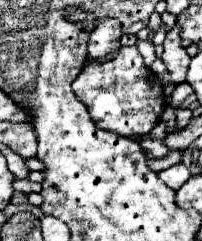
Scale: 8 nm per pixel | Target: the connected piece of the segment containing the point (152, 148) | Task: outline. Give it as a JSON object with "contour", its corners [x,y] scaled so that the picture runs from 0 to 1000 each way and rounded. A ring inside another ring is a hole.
{"contour":[[[693,564],[683,589],[693,589],[693,606],[733,631],[743,656],[802,656],[802,647],[832,631],[832,614],[812,614],[802,581],[743,581],[733,564]]]}

